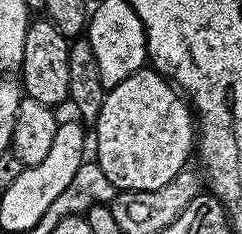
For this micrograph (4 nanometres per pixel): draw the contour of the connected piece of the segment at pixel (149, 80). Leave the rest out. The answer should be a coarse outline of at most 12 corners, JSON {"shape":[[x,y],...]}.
{"shape":[[154,68],[104,93],[94,161],[116,191],[169,184],[197,146]]}

